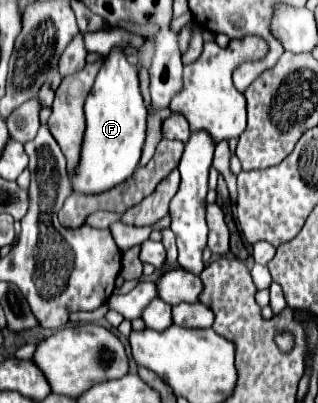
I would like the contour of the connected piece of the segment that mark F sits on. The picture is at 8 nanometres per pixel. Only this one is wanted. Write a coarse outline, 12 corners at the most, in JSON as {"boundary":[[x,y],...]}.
{"boundary":[[114,48],[84,104],[72,188],[134,174],[146,138],[138,70]]}

